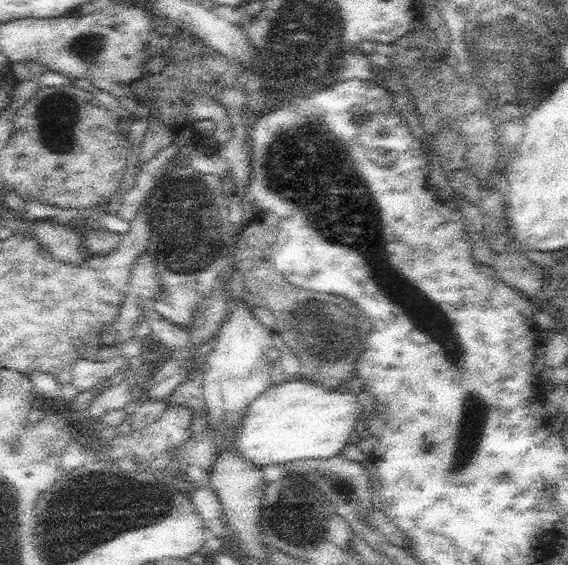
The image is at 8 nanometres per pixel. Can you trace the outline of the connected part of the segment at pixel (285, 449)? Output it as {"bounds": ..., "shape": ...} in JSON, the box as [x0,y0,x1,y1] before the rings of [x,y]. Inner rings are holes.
{"bounds":[235,379,367,469],"shape":[[[293,379],[261,393],[247,409],[247,415],[241,419],[239,429],[235,431],[235,445],[239,453],[265,469],[269,465],[289,465],[293,461],[317,461],[331,459],[341,449],[351,443],[351,435],[357,429],[359,419],[367,417],[361,413],[357,395],[349,389],[327,389],[317,381]]]}

